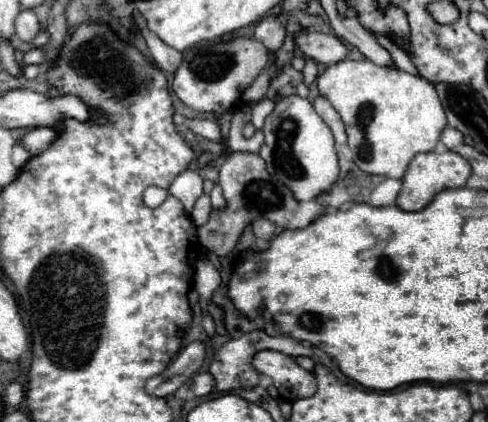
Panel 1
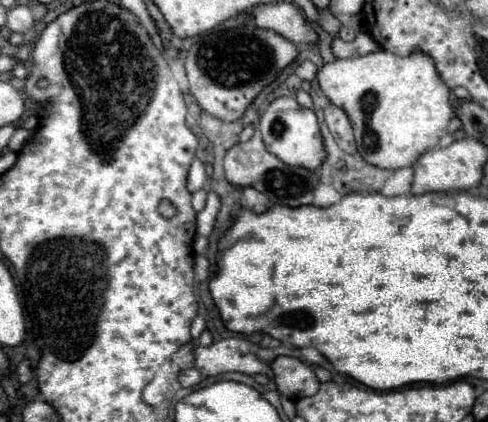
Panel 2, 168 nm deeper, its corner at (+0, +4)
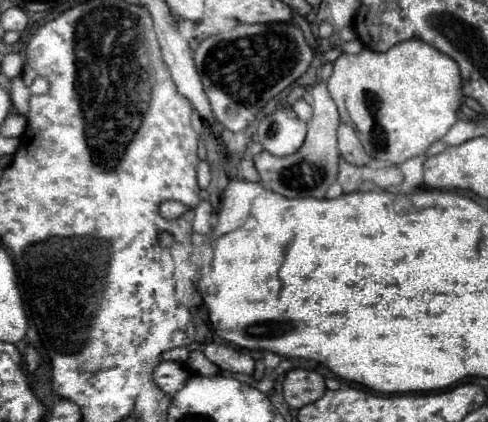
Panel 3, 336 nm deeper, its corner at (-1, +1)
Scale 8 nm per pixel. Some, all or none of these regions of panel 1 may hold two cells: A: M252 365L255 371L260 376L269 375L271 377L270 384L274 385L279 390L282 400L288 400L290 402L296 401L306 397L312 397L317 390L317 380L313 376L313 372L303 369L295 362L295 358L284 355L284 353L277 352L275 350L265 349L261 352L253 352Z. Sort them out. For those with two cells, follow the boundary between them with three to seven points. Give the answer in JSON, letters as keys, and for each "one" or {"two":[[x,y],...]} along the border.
{"A":"one"}

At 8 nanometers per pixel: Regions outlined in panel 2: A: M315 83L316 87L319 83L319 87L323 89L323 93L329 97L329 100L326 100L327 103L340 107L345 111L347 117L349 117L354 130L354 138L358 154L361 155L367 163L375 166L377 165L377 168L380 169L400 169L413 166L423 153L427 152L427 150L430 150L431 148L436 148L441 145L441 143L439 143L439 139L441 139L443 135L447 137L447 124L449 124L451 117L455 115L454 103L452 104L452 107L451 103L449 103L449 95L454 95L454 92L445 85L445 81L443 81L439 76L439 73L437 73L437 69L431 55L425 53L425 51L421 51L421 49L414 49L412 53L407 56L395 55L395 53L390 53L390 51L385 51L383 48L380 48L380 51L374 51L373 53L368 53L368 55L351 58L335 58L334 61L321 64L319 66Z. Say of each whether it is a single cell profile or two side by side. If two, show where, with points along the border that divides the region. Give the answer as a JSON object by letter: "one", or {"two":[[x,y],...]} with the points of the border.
{"A":"one"}

